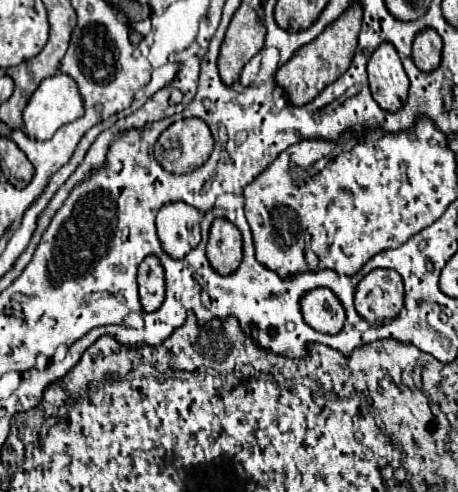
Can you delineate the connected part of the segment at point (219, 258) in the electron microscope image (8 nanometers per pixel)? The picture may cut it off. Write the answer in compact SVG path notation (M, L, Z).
M215 219L209 231L207 243L207 259L217 273L233 273L243 259L241 251L241 233L227 219Z

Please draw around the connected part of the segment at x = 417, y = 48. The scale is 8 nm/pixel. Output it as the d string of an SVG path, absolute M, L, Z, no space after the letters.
M427 27L419 31L413 39L413 61L419 65L419 69L435 69L439 65L439 53L441 53L441 37L435 29Z

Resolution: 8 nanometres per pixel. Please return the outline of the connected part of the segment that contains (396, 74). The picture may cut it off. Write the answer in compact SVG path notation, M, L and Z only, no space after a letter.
M381 43L367 63L367 75L369 75L369 87L373 93L373 99L387 111L401 109L407 101L407 73L401 65L399 53L391 43Z

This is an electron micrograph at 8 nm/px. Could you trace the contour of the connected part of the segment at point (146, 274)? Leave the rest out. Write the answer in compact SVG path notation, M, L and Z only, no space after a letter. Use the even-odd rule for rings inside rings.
M147 255L143 263L139 265L139 295L141 295L141 305L147 313L157 311L165 299L165 275L159 257Z

